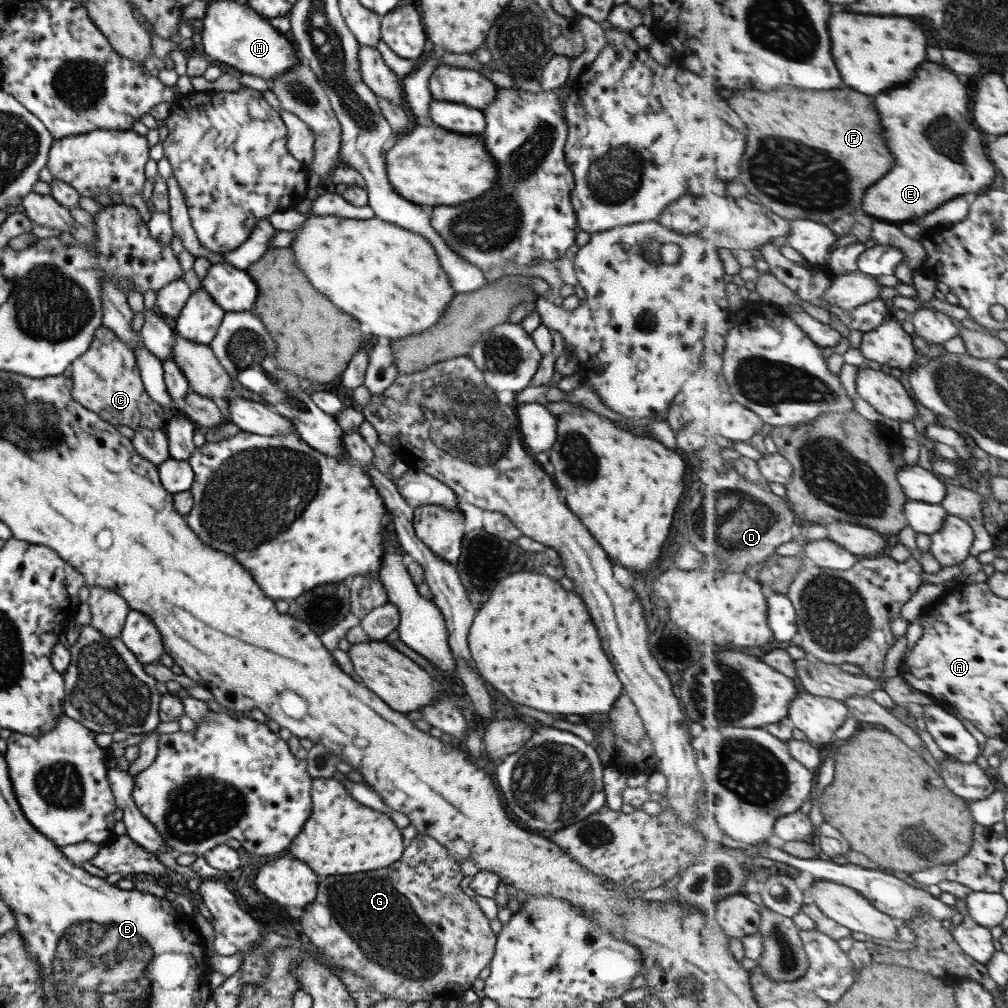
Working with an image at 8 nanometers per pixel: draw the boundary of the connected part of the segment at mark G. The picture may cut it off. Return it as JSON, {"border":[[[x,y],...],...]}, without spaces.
{"border":[[[416,834],[413,839],[404,847],[397,862],[393,862],[389,868],[381,870],[371,870],[371,872],[357,872],[357,874],[347,874],[347,876],[327,876],[323,882],[317,884],[317,898],[302,909],[302,916],[296,918],[304,940],[311,942],[317,948],[322,948],[322,953],[330,959],[329,967],[335,965],[341,969],[347,969],[356,975],[362,976],[369,982],[369,990],[381,992],[384,998],[397,999],[407,1003],[414,1003],[416,1000],[428,1002],[433,998],[441,998],[444,1002],[461,998],[465,990],[471,988],[475,982],[477,974],[491,963],[494,953],[496,935],[489,927],[489,920],[479,909],[477,902],[465,895],[459,882],[463,878],[460,862],[449,857],[447,849],[425,834]]]}

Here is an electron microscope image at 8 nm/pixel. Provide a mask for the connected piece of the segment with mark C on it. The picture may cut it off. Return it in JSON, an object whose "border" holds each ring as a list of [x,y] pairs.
{"border":[[[103,324],[96,328],[93,335],[86,352],[73,359],[71,363],[73,400],[114,427],[128,426],[131,430],[162,429],[168,414],[145,393],[134,354],[124,346],[122,341],[118,340],[112,330]]]}

